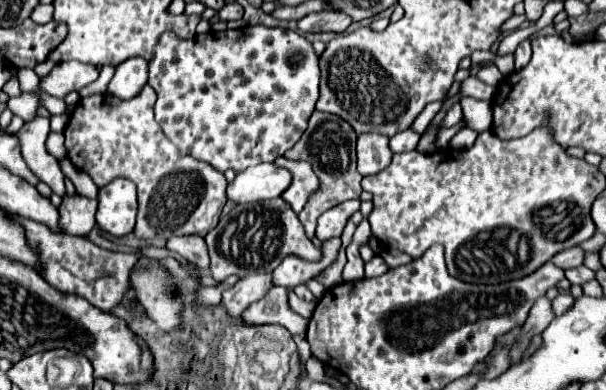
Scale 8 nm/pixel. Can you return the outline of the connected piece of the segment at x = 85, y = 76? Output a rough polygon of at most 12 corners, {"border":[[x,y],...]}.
{"border":[[69,60],[41,78],[39,92],[65,98],[99,78],[99,68]]}

